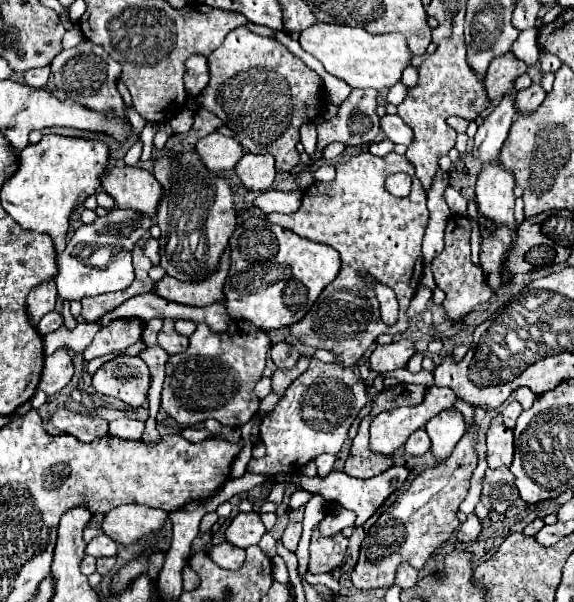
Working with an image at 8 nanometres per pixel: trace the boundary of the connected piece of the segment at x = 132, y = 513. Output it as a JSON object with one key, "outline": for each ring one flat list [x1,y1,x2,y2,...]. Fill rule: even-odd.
{"outline":[[125,504,117,506,103,518,103,532,113,538,115,542,121,542,125,546,133,546,139,540,145,540,147,536,159,532,167,520,165,510,139,506,139,504]]}

